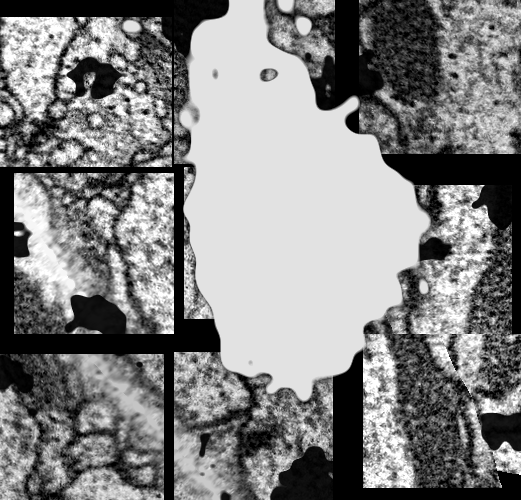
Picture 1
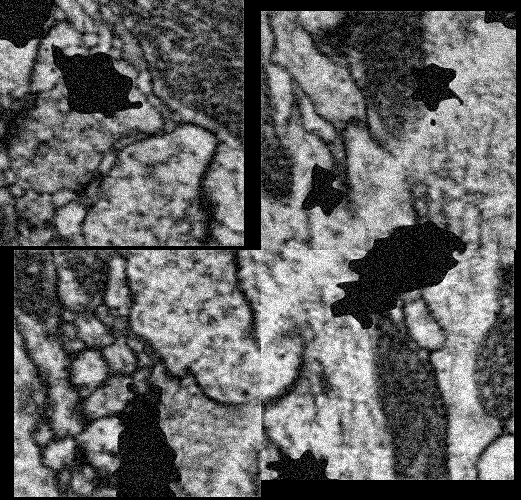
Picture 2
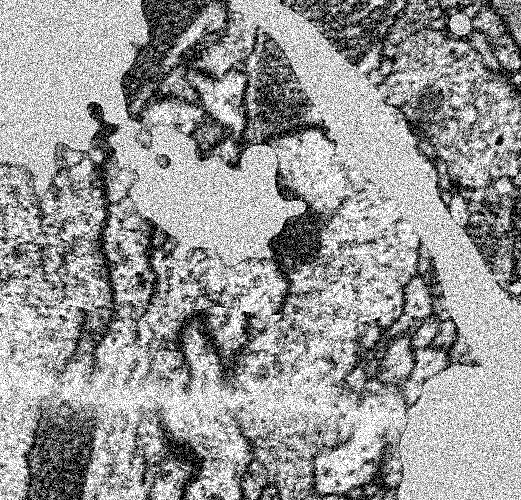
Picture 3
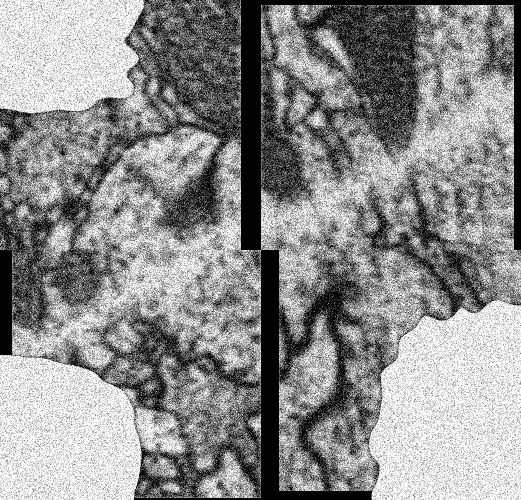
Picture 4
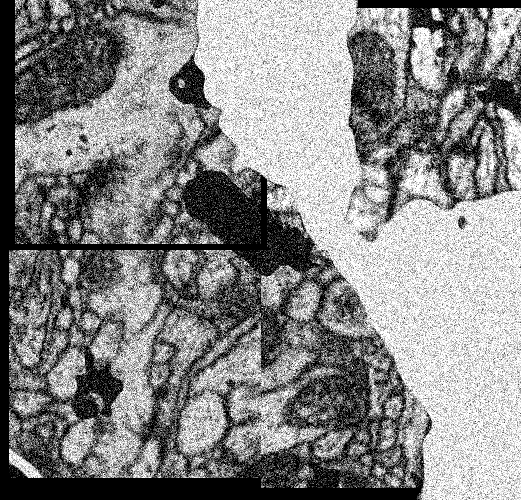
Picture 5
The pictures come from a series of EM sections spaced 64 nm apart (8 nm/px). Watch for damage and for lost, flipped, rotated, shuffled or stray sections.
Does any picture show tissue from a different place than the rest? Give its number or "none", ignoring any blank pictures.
5

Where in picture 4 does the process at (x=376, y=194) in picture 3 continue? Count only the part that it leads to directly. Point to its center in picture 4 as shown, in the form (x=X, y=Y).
(x=141, y=244)

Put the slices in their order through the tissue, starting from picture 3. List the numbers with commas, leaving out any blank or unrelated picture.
3, 4, 2, 1

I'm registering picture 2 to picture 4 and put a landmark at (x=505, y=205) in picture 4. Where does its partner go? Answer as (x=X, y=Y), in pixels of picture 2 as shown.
(x=509, y=205)

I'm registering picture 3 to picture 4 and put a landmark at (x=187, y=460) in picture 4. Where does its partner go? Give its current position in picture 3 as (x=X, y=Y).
(x=306, y=499)

